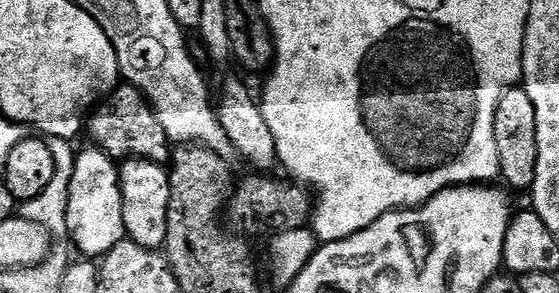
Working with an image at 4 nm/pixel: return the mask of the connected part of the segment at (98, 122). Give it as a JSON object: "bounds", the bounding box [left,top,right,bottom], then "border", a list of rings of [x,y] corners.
{"bounds":[87,86,171,165],"border":[[[118,86],[117,90],[88,116],[87,135],[88,131],[93,138],[90,139],[92,146],[98,147],[115,161],[149,159],[152,163],[162,165],[170,162],[171,144],[167,133],[163,131],[163,125],[157,120],[148,99],[137,87]]]}

